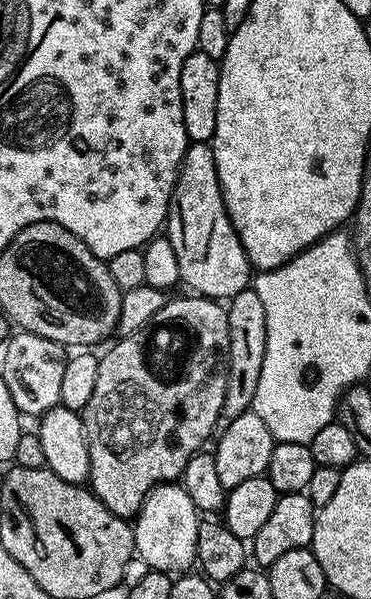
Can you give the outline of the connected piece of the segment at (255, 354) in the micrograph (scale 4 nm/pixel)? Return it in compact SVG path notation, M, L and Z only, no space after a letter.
M248 287L241 293L235 294L226 308L230 337L229 369L226 377L225 401L222 402L217 422L231 425L237 417L250 410L254 394L257 393L268 330L265 329L264 302L261 301L261 297L257 296L253 287Z

